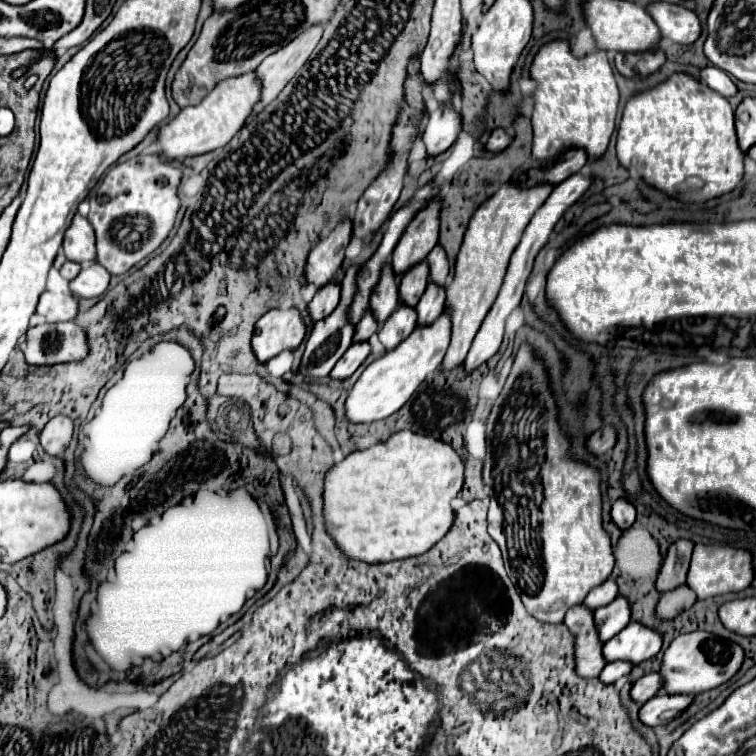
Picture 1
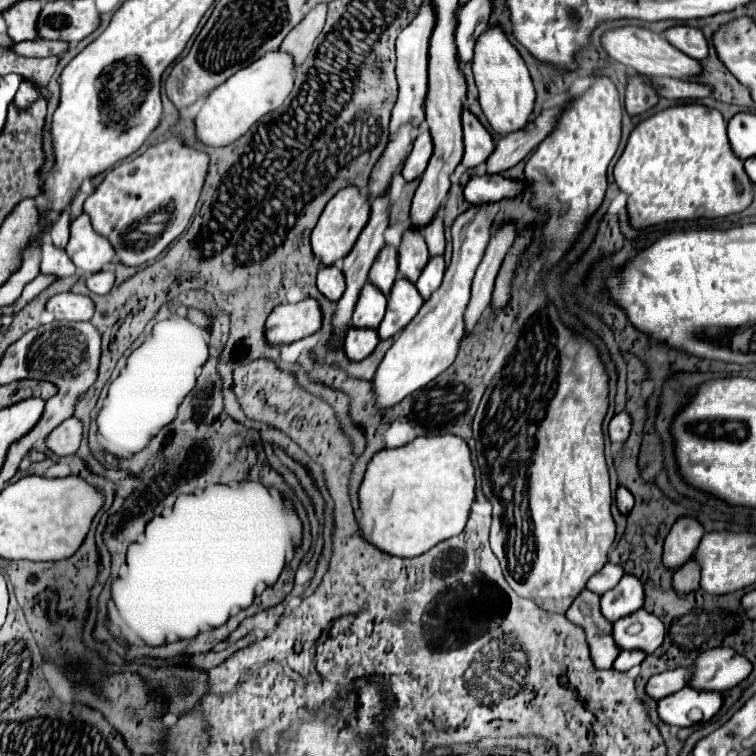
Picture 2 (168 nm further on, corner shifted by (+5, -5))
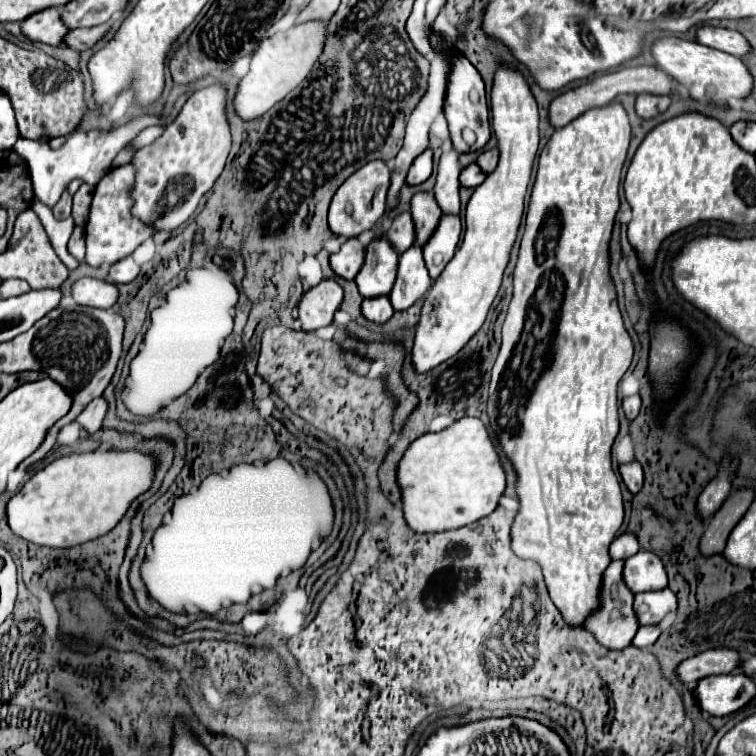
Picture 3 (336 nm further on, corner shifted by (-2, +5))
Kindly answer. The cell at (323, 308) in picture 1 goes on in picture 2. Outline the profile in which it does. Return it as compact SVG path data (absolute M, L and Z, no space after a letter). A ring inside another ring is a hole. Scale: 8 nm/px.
M323 267L317 275L317 289L329 299L329 301L339 301L343 291L345 291L345 279L343 273L337 267Z

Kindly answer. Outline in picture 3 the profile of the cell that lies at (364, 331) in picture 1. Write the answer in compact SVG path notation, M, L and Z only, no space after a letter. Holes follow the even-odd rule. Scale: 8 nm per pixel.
M386 235L376 237L368 243L366 261L354 279L364 299L388 295L392 291L392 285L396 281L398 259L400 255L392 247L392 243L388 243Z

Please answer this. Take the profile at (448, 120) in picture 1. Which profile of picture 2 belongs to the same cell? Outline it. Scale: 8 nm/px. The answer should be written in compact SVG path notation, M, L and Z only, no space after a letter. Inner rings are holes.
M423 127L423 129L419 131L419 137L415 139L413 151L409 153L409 157L407 157L405 165L403 165L401 175L405 177L405 181L417 179L417 177L425 171L425 167L427 167L431 155L433 155L433 139L431 139L429 129Z

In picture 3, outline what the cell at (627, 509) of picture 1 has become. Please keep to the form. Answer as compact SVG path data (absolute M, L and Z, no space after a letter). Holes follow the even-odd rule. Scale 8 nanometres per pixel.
M638 461L620 463L620 465L618 465L618 471L620 471L622 481L624 481L624 483L626 483L626 487L630 489L630 493L632 493L632 495L636 495L636 493L640 491L640 487L642 487L642 481L644 481L640 463L638 463Z

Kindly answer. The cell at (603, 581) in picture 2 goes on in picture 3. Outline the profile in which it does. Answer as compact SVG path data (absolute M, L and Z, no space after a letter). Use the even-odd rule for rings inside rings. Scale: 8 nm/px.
M624 531L624 533L618 535L618 537L614 539L614 543L610 545L610 555L612 555L612 559L628 559L628 557L632 557L638 549L640 549L640 545L638 545L636 535L634 535L632 531Z

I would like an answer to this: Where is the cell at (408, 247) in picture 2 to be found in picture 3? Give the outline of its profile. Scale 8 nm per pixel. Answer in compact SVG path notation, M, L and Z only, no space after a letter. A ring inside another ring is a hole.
M420 191L412 197L412 219L416 225L416 241L424 243L432 231L436 229L440 217L442 217L442 209L436 203L436 197L432 191Z

